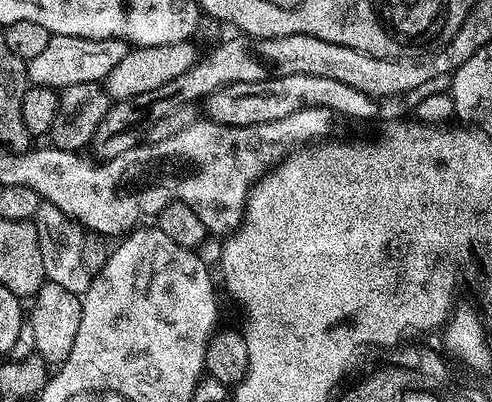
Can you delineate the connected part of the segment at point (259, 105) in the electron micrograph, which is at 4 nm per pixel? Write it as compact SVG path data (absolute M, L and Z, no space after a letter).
M282 75L262 79L258 83L230 83L206 98L207 105L207 116L220 125L250 127L274 123L274 119L286 119L286 115L294 115L294 111L306 107L331 109L333 114L339 116L341 113L344 117L368 121L379 111L381 102L366 95L366 91L358 91L358 87L350 87L339 79L325 79L319 75Z

